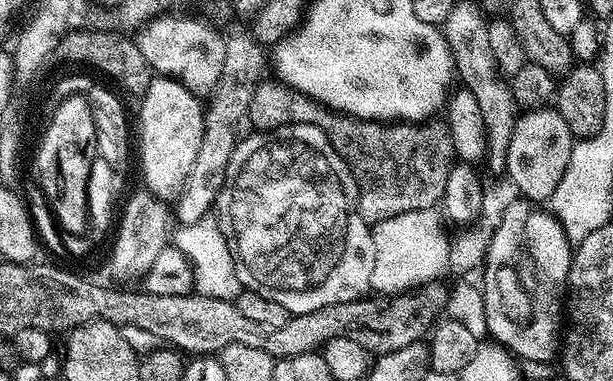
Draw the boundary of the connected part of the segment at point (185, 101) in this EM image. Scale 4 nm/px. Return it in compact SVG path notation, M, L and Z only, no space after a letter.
M154 78L147 92L140 97L140 104L142 109L138 112L138 128L142 133L138 136L138 152L142 155L142 176L146 179L144 188L163 202L177 201L182 184L188 178L188 170L192 170L192 162L196 162L196 154L200 154L202 132L206 129L202 121L203 101L193 96L178 80Z

